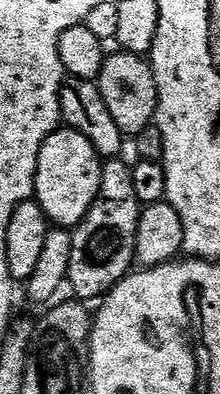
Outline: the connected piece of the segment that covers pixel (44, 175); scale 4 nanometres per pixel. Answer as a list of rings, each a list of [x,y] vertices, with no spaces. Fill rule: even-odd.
[[[68,127],[58,128],[41,146],[37,160],[35,200],[50,222],[57,227],[76,227],[92,207],[101,190],[103,158],[82,133]]]

